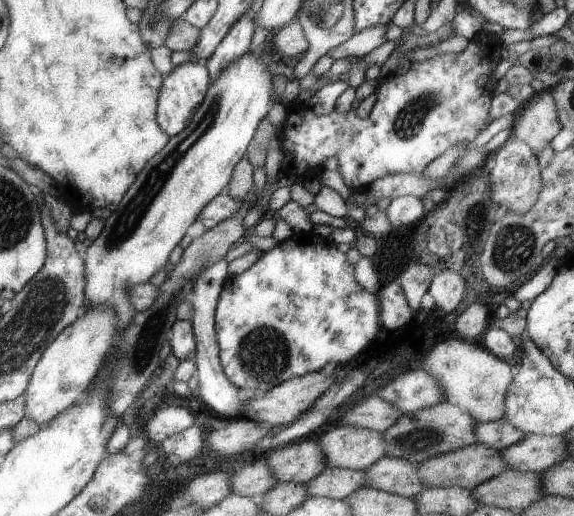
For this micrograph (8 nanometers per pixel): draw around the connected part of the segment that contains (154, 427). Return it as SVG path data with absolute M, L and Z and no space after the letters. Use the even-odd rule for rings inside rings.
M169 406L159 409L145 423L143 436L151 443L160 444L166 437L193 425L193 415L185 408Z

